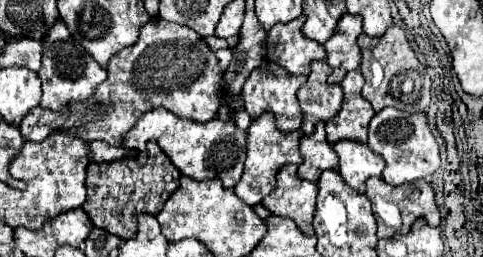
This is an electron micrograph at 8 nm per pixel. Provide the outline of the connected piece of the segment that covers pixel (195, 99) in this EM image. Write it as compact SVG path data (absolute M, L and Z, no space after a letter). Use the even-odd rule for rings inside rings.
M151 18L141 28L141 36L139 36L137 44L113 54L105 70L107 70L107 80L95 88L95 94L83 102L69 104L69 112L65 116L61 112L45 110L41 106L37 106L31 114L25 114L21 124L19 124L19 130L25 136L25 140L43 142L53 132L61 130L65 134L81 138L83 142L103 140L107 144L121 146L121 134L125 134L129 128L133 128L133 124L137 124L139 116L147 110L163 106L169 112L173 112L175 116L189 118L195 122L207 122L207 120L213 120L217 116L217 112L223 104L223 86L221 86L223 84L223 70L219 68L219 60L215 58L215 54L211 52L211 48L207 46L207 42L199 34L195 34L191 28L171 24L167 20L159 22L159 18ZM75 118L81 122L79 130L83 134L75 134Z

